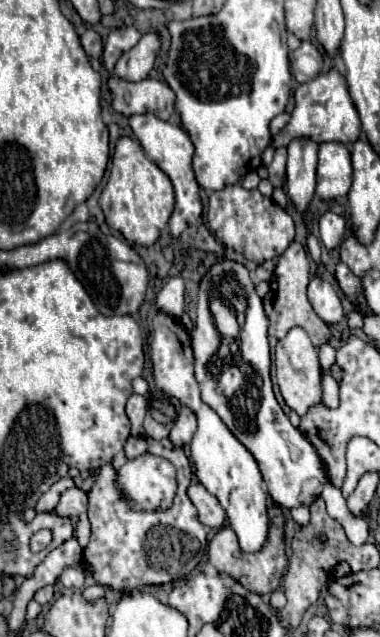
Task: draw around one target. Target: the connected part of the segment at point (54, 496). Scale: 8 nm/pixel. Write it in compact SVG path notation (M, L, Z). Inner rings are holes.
M62 477L58 483L54 483L42 497L40 497L40 501L38 501L38 505L36 505L36 511L54 511L54 507L58 505L58 501L60 501L60 495L66 491L66 489L70 489L74 485L74 481L70 479L70 477Z

